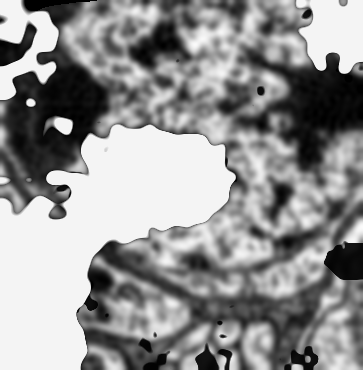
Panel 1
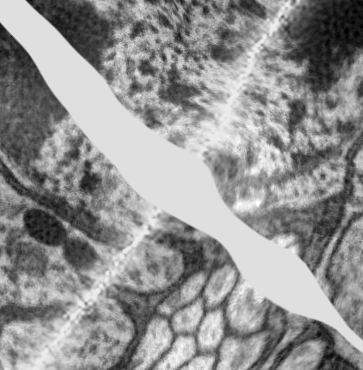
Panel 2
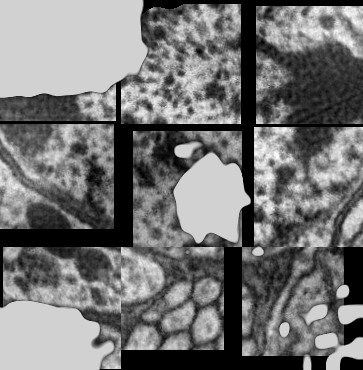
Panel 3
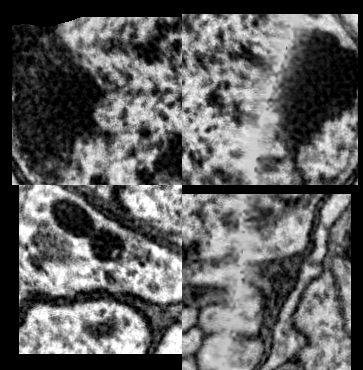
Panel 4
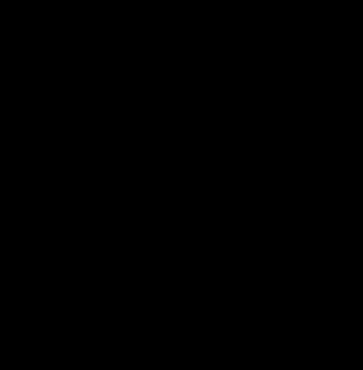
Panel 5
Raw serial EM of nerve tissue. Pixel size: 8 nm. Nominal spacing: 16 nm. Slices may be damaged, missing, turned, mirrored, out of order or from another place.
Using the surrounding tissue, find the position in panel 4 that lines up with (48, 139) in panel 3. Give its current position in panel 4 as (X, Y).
(68, 170)

